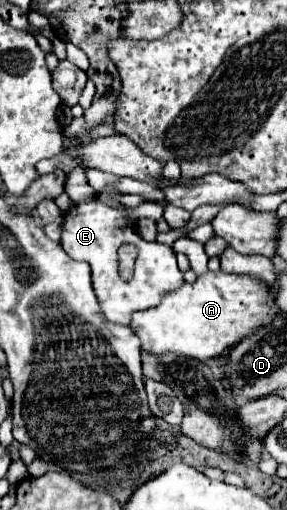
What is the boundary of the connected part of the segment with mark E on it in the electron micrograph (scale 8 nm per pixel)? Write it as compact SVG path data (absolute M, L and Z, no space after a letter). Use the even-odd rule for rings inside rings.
M108 185L108 189L112 193L98 193L94 201L74 205L64 215L62 247L74 261L86 261L90 265L92 285L104 317L118 325L130 325L132 313L158 305L166 293L178 289L184 283L184 277L176 265L176 255L172 247L144 241L136 231L134 219L130 219L120 205L106 205L106 203L118 203L120 197L114 185ZM124 243L132 243L138 247L138 259L136 259L132 281L122 281L118 275L116 251Z

